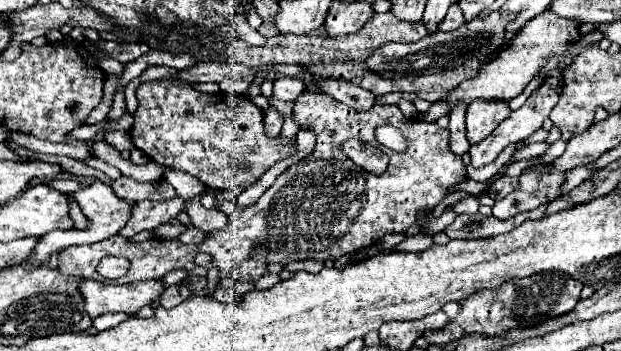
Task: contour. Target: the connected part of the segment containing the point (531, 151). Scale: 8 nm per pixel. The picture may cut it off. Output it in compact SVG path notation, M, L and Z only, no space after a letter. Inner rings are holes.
M546 142L532 143L520 151L515 151L509 162L518 162L524 158L539 156L543 154L550 146L551 144Z

